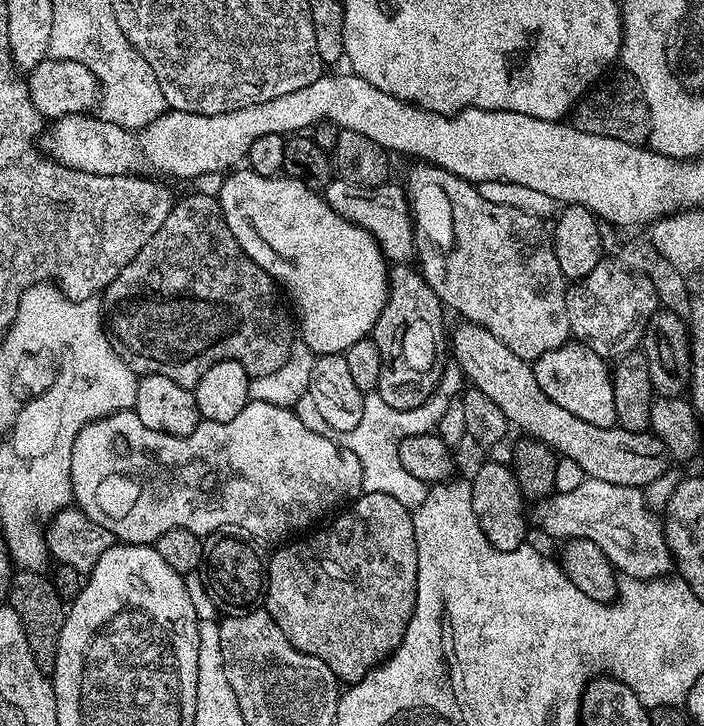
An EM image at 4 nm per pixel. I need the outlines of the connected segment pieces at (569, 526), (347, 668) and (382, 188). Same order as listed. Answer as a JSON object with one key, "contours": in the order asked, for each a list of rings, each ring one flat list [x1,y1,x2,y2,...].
{"contours":[[[584,479,582,486,569,492,556,492,551,498,541,500,531,509,533,521,540,523,540,528,548,536,553,536,559,542,570,540,589,540,594,542,606,554,617,573,634,580,654,580,664,578,673,571,674,561,672,551,668,549,668,542,664,537,664,526,661,517,655,516,650,504,644,500,643,491,630,486,614,486,614,482]],[[365,491,363,494,357,496,355,500,351,501,335,519,336,518,337,520,334,521,333,524,325,523,323,526,320,526,325,526,325,528,317,527,311,534,301,535,299,538,288,542,293,542,293,544,285,543,283,546,280,546,285,546,285,548,278,549,273,556,270,556,270,559,267,561,268,574,262,604,267,612,272,615,274,622,282,630,282,634,286,634,286,638,290,638,290,642,299,652,305,652,314,658,322,658,322,662,326,662,326,666,330,666,330,670,336,675,337,681,358,682,367,672,372,671,377,664,384,663,384,661,395,652,397,646,399,646,402,638,406,634,406,626,410,622,412,611,416,605,418,550,416,549,416,539,414,538,412,512,402,502,398,502,398,498,390,498,390,494]],[[339,178,328,181,322,190,324,201,339,216,364,228,378,242,380,251,392,262,408,262,416,255,416,232,412,229,412,210,408,206,405,189,393,182,379,184,377,188,363,188]]]}

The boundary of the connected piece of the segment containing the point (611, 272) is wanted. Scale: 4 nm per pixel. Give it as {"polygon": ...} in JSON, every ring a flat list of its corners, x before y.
{"polygon":[[601,262,586,274,586,278,573,283,568,290,566,310,572,327,571,335,594,354,605,358,619,358,633,351,644,339,644,326,656,311,658,301,654,286,644,276,614,269]]}

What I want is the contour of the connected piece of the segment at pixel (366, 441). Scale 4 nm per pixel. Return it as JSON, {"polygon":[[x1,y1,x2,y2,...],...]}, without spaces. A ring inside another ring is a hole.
{"polygon":[[450,360,446,364,447,362,441,371,437,392,422,406,402,411,397,407,387,405,377,392,365,395,365,410,362,419,352,430,356,432,356,448,348,449,356,458,359,458,360,448,364,448,364,452,368,452,368,448,372,448,372,460,368,460,368,472,376,472,376,476,380,476,380,480,388,480,388,476,384,476,384,472,380,472,380,468,384,468,384,456,392,456,392,460,398,460,396,464,400,463,398,456,400,440,408,438,408,436,433,433,443,423,450,401,459,397,465,389,466,377,459,364,454,360]]}

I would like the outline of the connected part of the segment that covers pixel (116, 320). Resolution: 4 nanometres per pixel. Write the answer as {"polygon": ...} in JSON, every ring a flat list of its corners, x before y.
{"polygon":[[196,192,193,196,182,197,181,200,179,197,173,203,170,214,166,214,166,222,162,222,162,226,158,226,158,234,154,234,154,238,150,238,150,242,146,242,146,246,142,246,142,250,121,270,118,278,114,278,114,282,110,282,104,289,102,315,106,321,106,331,114,350,128,363,128,367,133,372,145,376,162,374,162,378,170,378,172,381,178,382,178,386,195,389,198,378,202,378,202,374,206,374,206,370,210,370,210,366,223,360,238,362,248,371,249,377,273,374,274,370,286,362,294,341,294,320,290,312,290,317,288,317,288,312,284,309,280,296,282,297,281,289,271,274,258,267,244,253,242,246,238,246,234,234,230,234,230,226,226,226,226,218,222,214,219,199,215,195,207,196,204,192]]}

